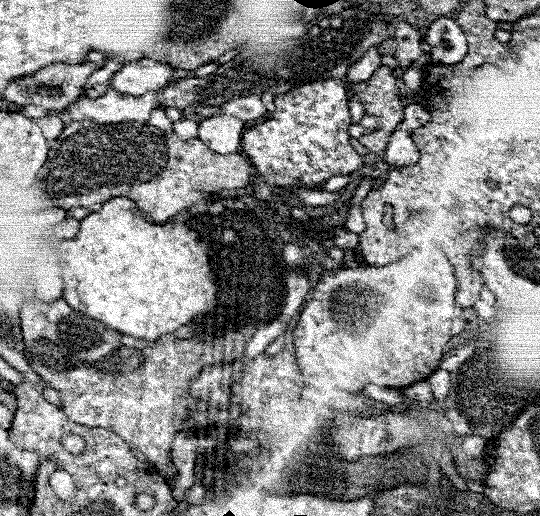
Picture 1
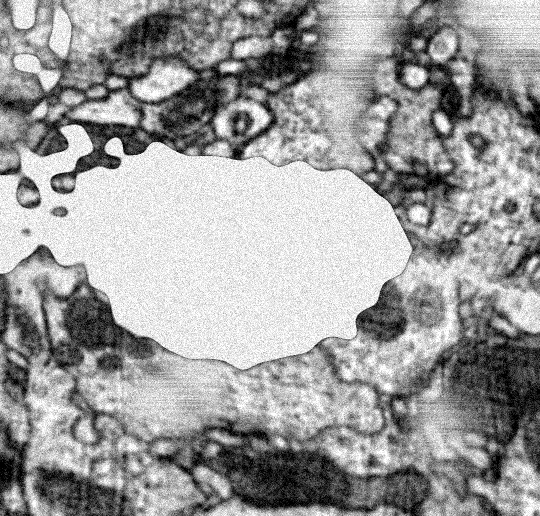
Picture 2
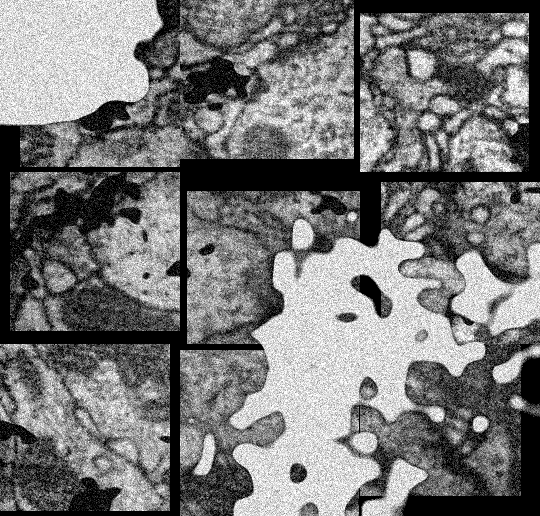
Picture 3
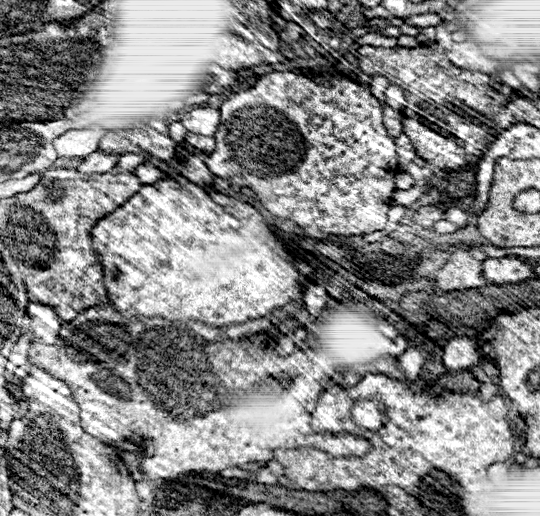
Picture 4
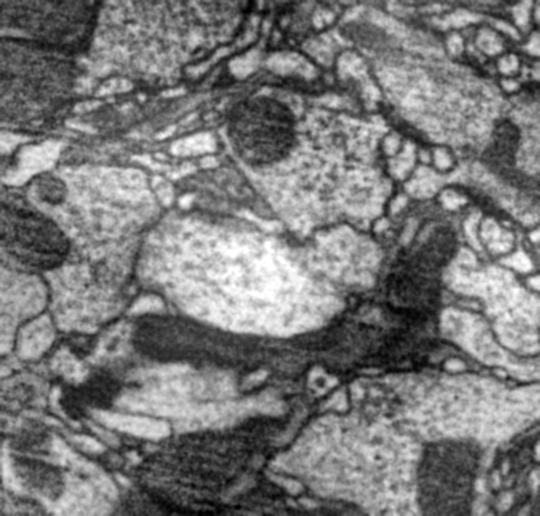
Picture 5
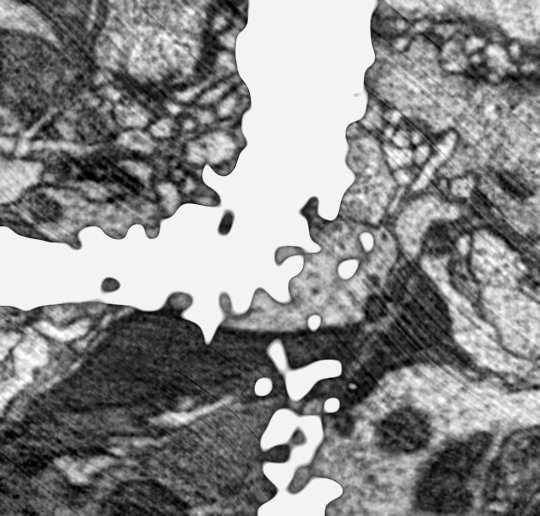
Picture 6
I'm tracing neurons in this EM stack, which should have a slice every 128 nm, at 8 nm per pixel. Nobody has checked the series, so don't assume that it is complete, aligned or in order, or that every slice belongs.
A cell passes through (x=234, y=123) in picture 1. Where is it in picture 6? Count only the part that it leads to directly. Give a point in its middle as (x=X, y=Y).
(x=212, y=150)

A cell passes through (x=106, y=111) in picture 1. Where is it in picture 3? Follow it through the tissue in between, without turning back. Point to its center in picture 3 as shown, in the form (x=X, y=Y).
(x=140, y=113)

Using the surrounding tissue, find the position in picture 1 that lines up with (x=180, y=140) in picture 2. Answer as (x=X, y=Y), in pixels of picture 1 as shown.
(x=178, y=127)

